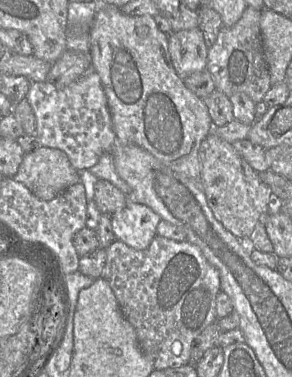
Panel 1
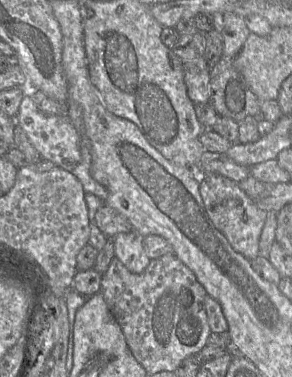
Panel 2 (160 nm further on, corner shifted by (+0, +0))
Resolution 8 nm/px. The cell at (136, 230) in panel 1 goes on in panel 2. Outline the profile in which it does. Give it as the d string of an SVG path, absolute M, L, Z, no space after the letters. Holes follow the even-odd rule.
M134 230L113 237L115 256L135 274L142 273L150 262L144 250L143 239L144 237Z

